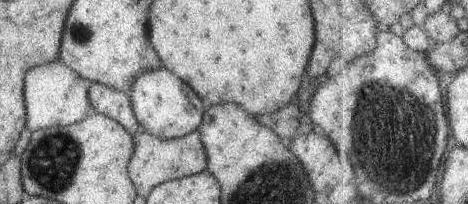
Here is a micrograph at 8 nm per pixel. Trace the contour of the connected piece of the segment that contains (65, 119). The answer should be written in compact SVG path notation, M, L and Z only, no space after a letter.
M59 59L42 67L32 67L24 75L23 100L26 129L31 133L42 128L53 128L76 123L88 116L91 105L88 99L88 80L80 77Z

